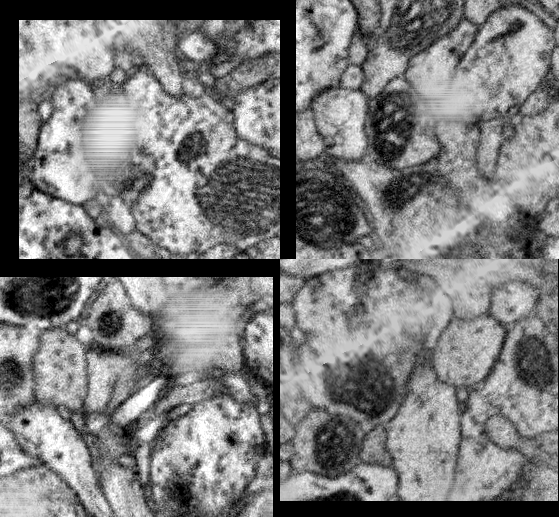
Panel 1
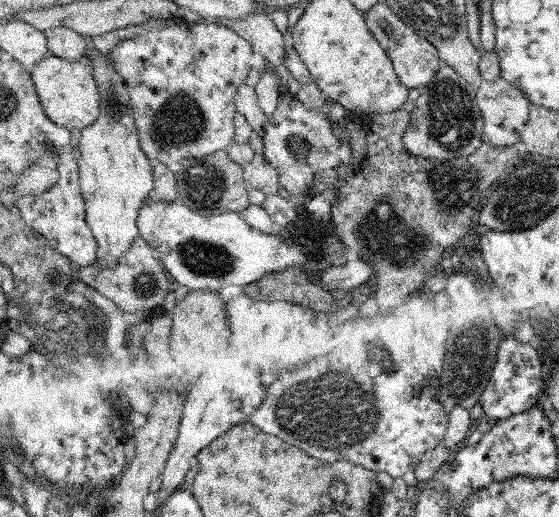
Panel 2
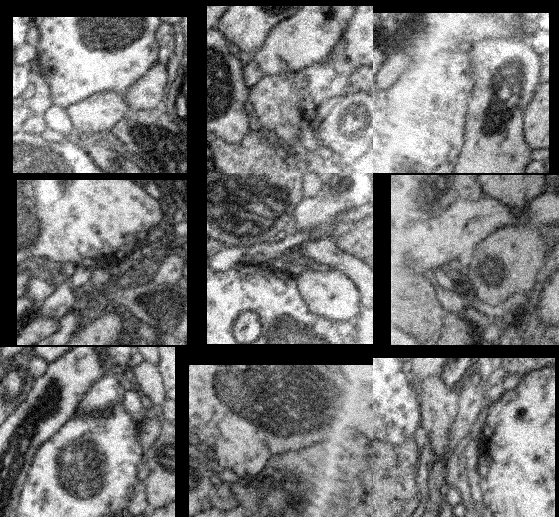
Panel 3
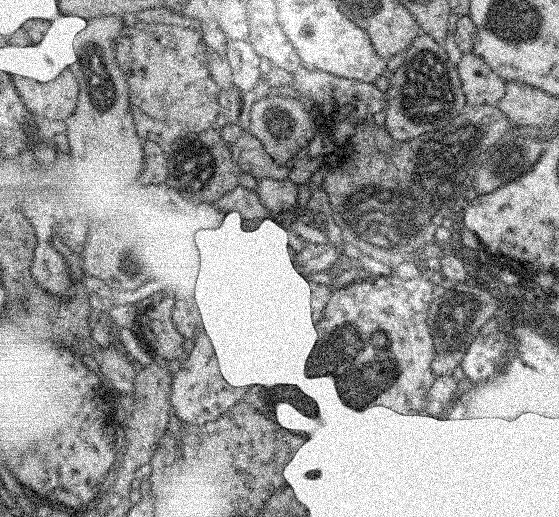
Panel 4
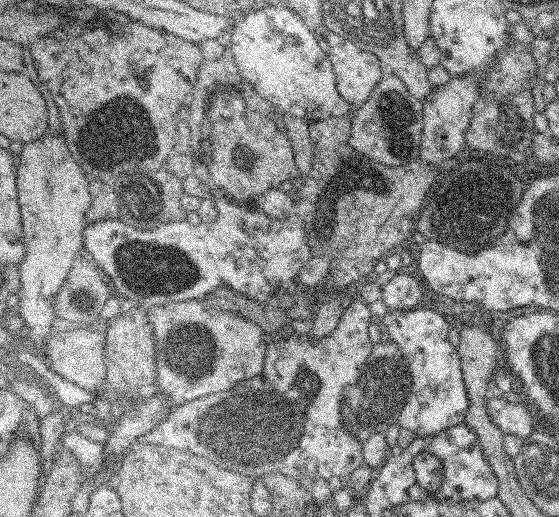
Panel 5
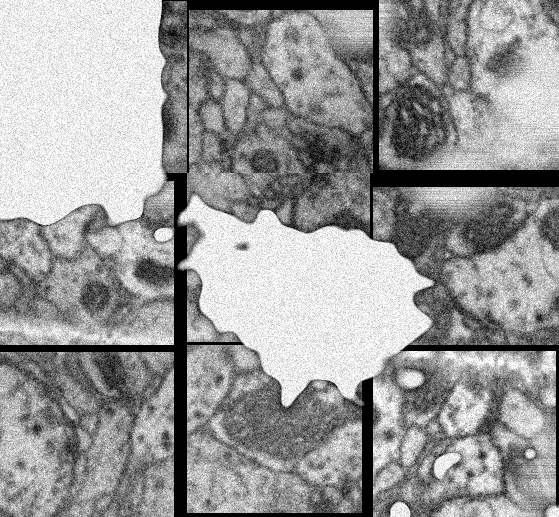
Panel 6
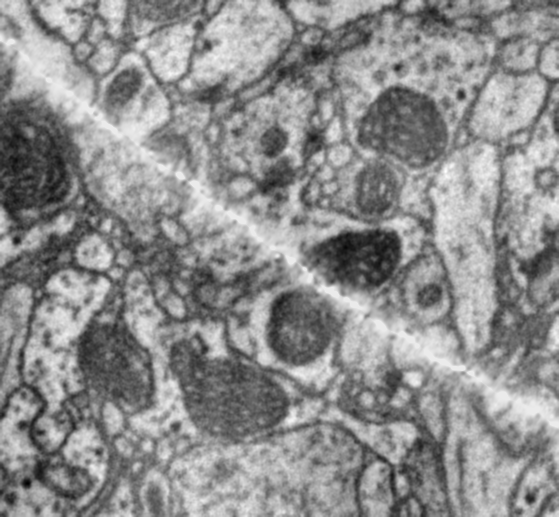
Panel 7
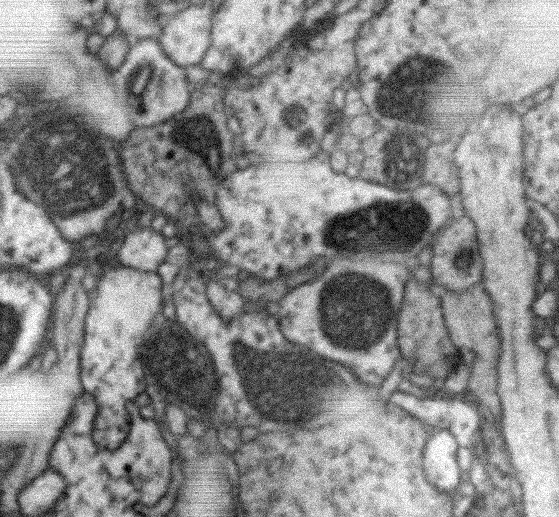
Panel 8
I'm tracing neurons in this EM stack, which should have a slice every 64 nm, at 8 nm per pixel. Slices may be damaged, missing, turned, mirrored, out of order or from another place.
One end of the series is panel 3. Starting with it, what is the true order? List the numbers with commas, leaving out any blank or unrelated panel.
3, 4, 6, 2, 1, 5, 7, 8

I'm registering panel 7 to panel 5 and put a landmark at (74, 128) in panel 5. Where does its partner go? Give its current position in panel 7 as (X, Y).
(446, 122)

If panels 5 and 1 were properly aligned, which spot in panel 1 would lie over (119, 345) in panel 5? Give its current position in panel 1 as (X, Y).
(76, 370)

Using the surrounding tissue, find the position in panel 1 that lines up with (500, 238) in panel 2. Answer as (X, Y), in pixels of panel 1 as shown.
(346, 249)

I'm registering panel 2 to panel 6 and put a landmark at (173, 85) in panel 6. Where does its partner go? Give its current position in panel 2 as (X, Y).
(197, 77)

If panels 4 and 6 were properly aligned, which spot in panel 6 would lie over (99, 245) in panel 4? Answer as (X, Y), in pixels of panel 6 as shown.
(61, 271)

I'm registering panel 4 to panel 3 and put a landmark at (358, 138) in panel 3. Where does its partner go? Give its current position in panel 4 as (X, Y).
(276, 140)

